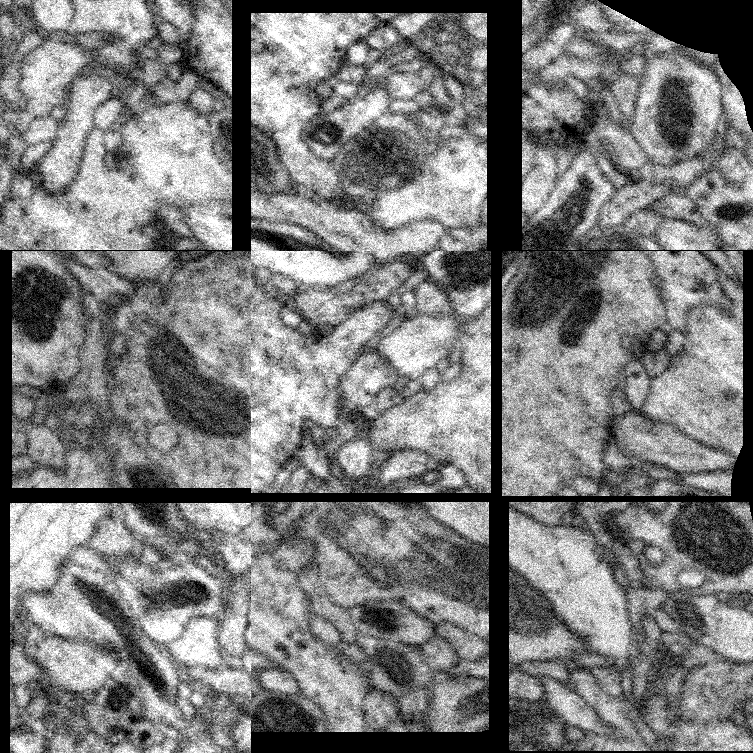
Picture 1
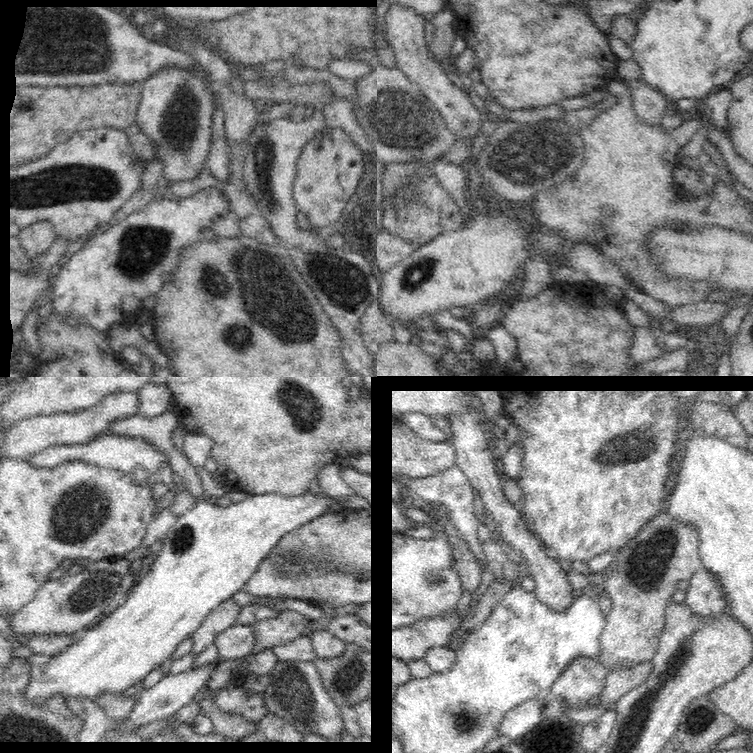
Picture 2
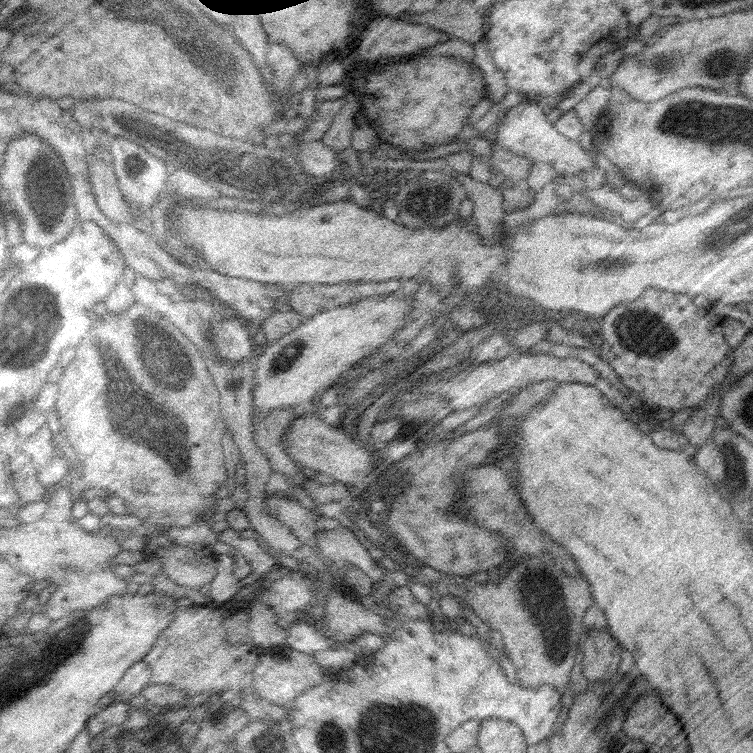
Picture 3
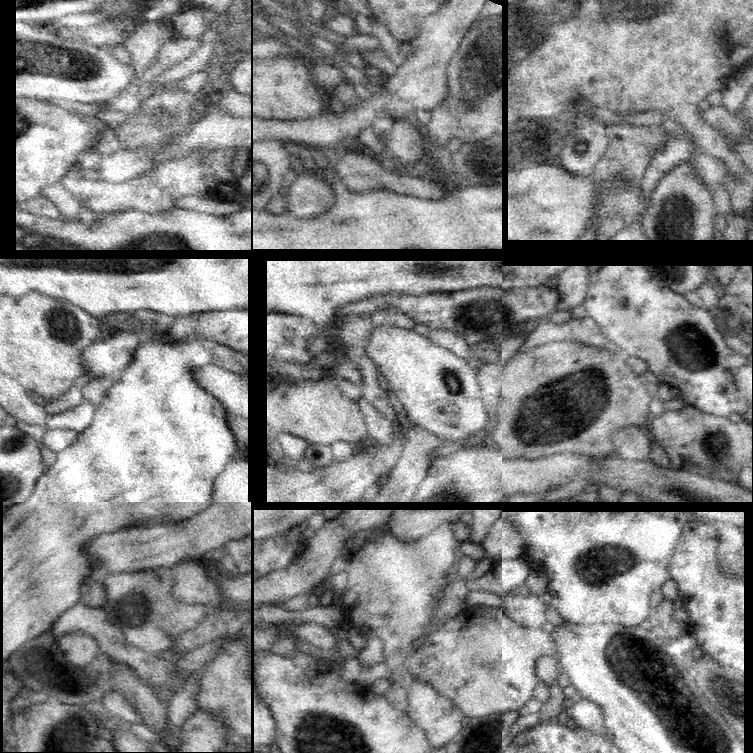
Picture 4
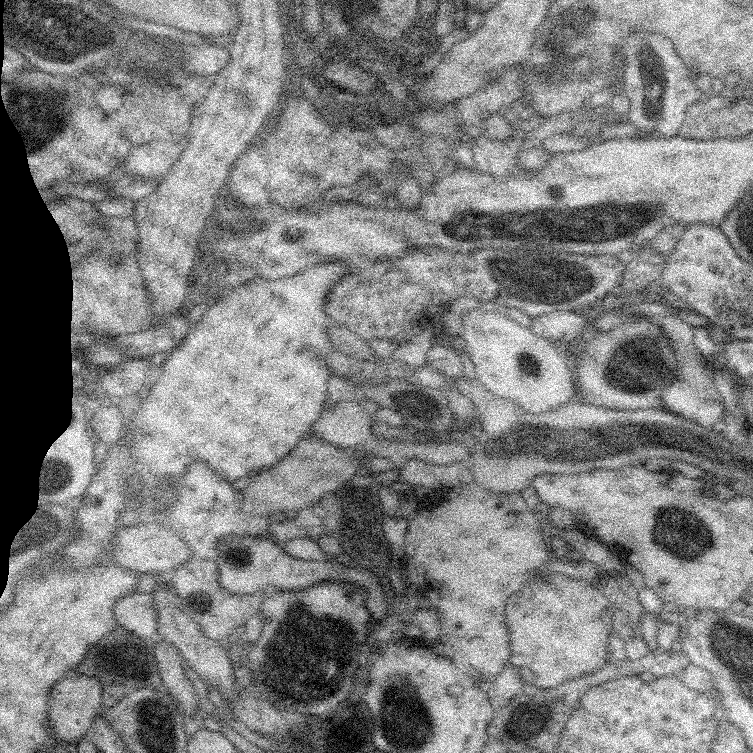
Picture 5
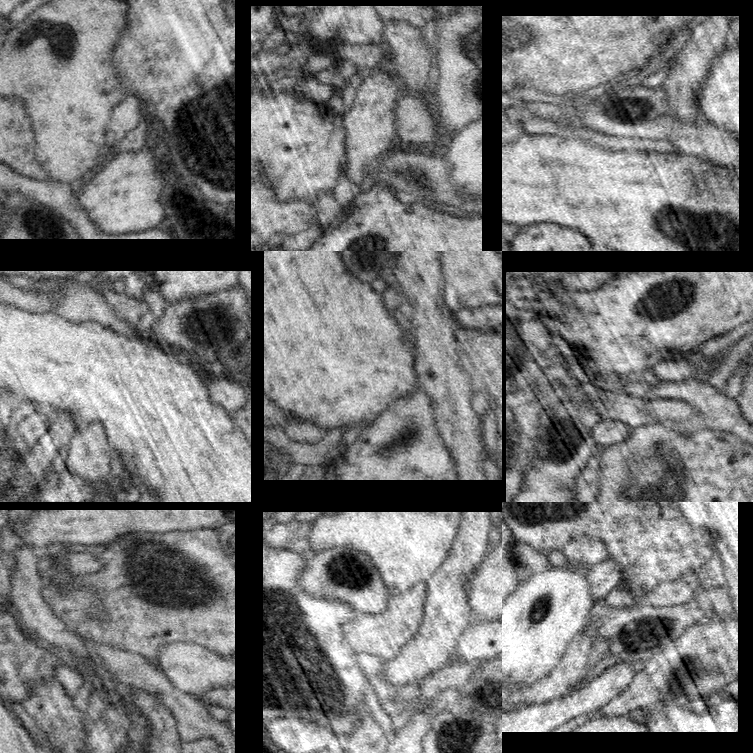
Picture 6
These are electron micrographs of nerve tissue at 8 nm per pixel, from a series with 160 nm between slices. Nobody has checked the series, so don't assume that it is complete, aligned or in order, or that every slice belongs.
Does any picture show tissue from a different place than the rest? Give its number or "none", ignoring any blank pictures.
none

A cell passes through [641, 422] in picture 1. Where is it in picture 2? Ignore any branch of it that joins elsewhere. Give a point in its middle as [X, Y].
[24, 438]

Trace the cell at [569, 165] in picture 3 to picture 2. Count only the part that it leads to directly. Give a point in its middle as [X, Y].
[648, 103]

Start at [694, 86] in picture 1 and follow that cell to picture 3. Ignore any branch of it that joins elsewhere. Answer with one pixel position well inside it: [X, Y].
[38, 189]

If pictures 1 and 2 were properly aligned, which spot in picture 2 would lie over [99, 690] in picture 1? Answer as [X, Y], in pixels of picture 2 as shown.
[706, 703]

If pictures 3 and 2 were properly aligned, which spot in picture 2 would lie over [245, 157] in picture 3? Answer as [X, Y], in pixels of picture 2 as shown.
[372, 97]

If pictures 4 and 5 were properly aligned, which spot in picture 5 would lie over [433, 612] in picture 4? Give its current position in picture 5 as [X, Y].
[500, 573]

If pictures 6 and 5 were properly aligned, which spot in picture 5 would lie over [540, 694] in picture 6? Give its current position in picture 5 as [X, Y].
[545, 462]

